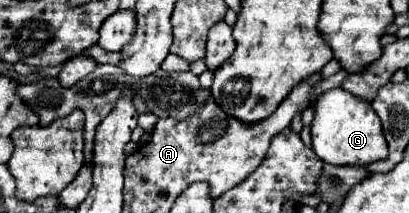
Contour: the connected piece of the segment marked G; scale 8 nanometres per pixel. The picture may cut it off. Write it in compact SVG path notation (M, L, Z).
M342 88L324 92L316 104L316 114L312 122L312 150L318 158L332 166L368 166L372 162L388 158L388 146L382 134L380 118L372 112L368 102L360 102L346 94Z

